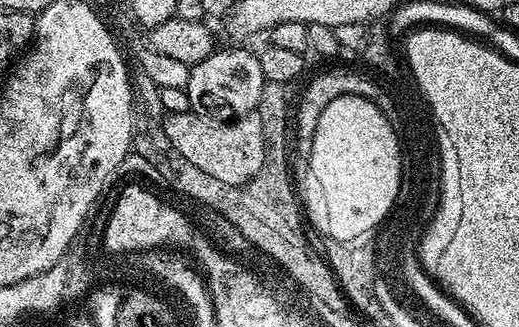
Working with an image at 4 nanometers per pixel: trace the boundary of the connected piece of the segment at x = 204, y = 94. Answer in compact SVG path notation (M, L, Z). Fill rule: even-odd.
M228 45L225 51L213 50L210 57L189 66L187 93L190 105L197 115L207 115L209 119L231 121L242 115L253 114L262 97L264 74L259 54L247 51L244 45Z

